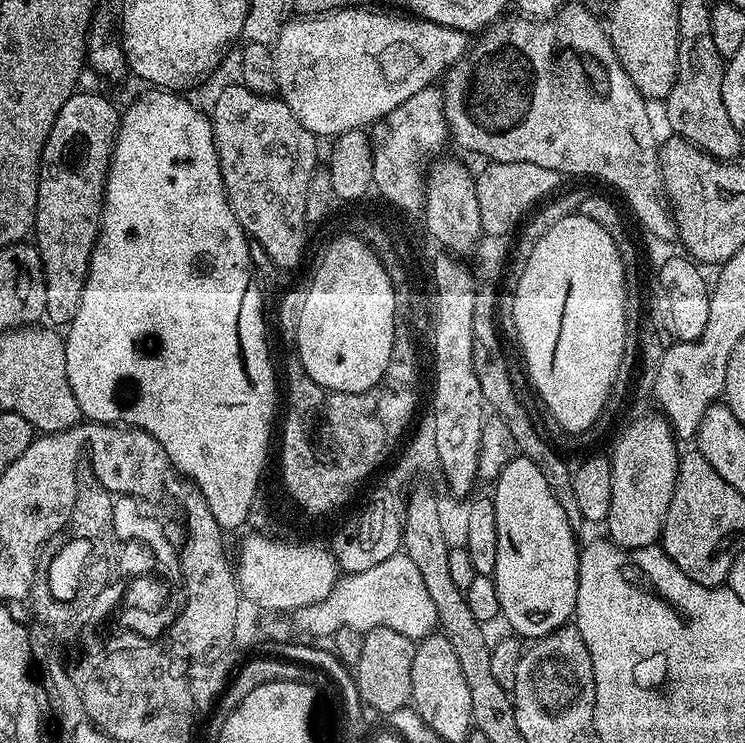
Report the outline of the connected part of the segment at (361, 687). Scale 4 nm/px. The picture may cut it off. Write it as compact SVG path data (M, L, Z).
M375 628L364 633L362 650L358 654L358 662L354 669L354 679L357 688L357 694L365 705L368 704L376 712L387 714L399 708L409 706L412 699L410 690L410 666L414 664L414 654L416 653L416 644L406 634L398 634L398 630L389 628Z

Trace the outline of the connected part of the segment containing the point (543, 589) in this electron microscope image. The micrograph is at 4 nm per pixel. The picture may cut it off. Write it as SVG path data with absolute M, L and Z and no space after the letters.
M517 454L513 460L506 462L506 466L497 474L494 487L496 493L491 493L490 499L494 502L494 515L498 517L498 562L496 563L496 589L498 590L498 602L500 603L500 615L513 628L515 635L520 638L529 636L529 641L535 642L542 636L549 636L559 628L565 627L573 619L576 611L576 599L578 598L578 570L580 569L580 548L576 544L577 533L572 528L562 507L558 504L554 494L551 493L550 485L546 482L544 475L534 466L534 462L528 457Z

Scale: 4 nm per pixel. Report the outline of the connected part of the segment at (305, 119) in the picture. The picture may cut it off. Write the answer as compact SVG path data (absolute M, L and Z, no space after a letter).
M355 6L336 8L333 12L300 14L295 17L297 20L289 19L285 23L284 29L275 37L274 66L276 67L276 87L279 99L284 100L286 106L290 106L294 118L298 118L298 122L302 122L302 126L306 126L306 130L310 130L313 136L317 138L323 138L323 136L335 138L346 131L367 129L375 124L377 120L381 120L386 114L390 114L390 110L402 106L402 102L406 102L406 98L414 98L414 94L418 94L418 90L426 90L433 87L443 77L444 73L449 68L454 67L469 50L469 33L447 28L446 26L438 26L438 22L430 22L429 20L421 20L419 18L407 18L402 14L396 15L400 16L387 16L384 12L367 12L366 9L355 8Z

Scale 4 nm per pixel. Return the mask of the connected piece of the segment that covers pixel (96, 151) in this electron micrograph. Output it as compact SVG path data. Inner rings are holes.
M77 90L72 93L66 106L58 110L58 118L54 118L54 126L50 126L50 134L44 143L40 159L34 243L44 267L44 315L56 326L71 324L80 309L90 254L100 232L108 163L112 161L112 147L116 145L121 115L122 112L111 104L107 95Z

